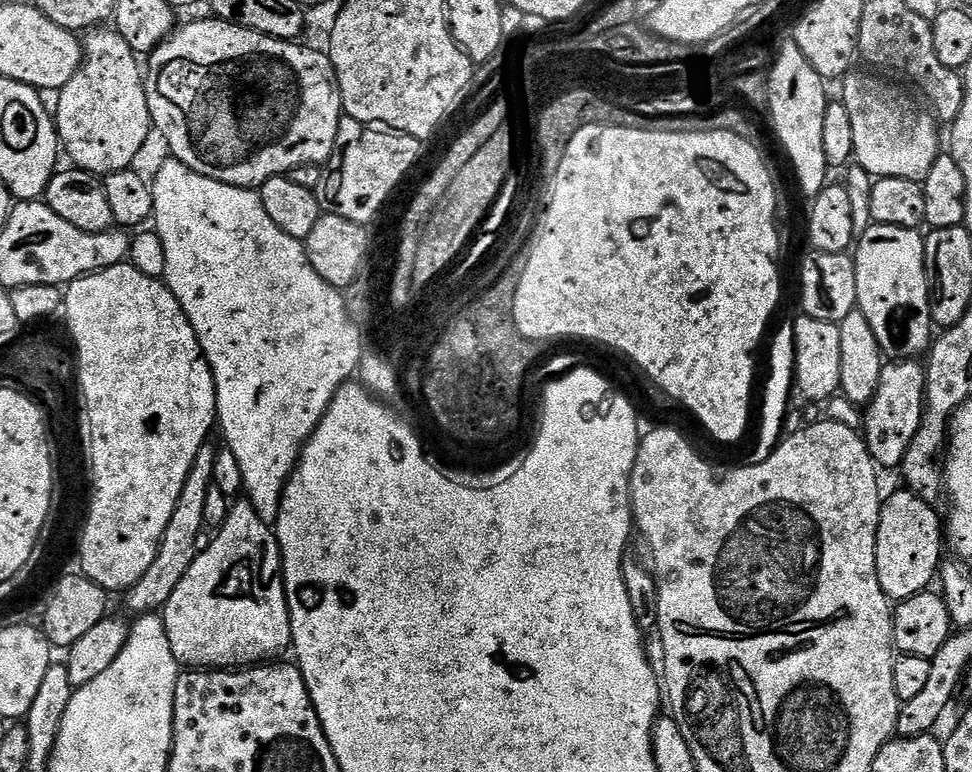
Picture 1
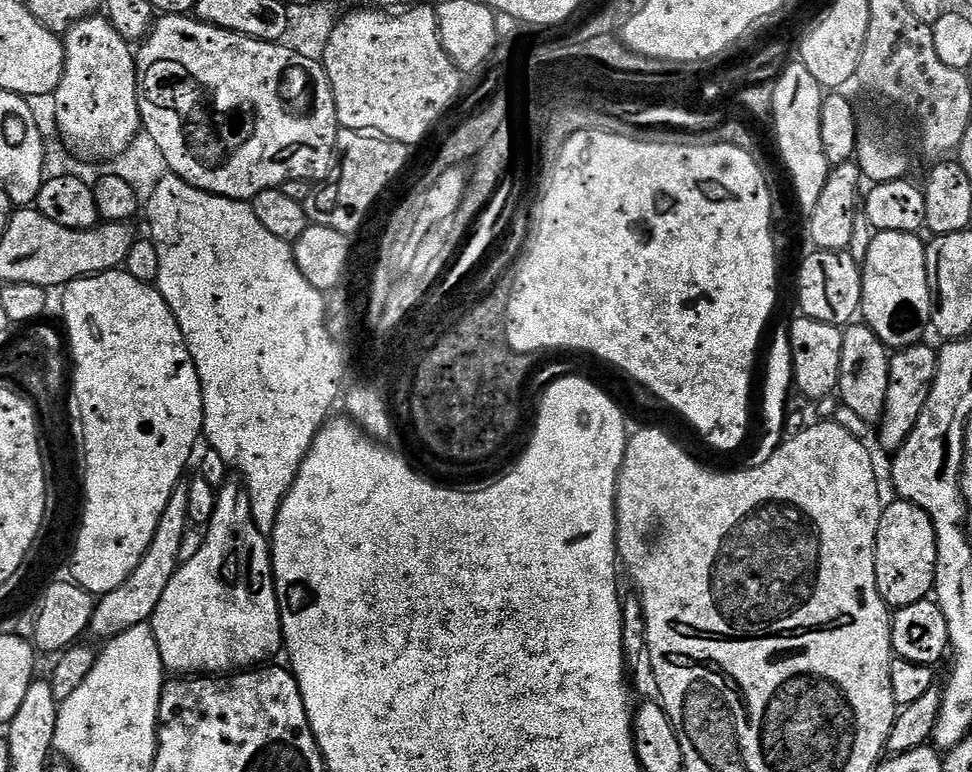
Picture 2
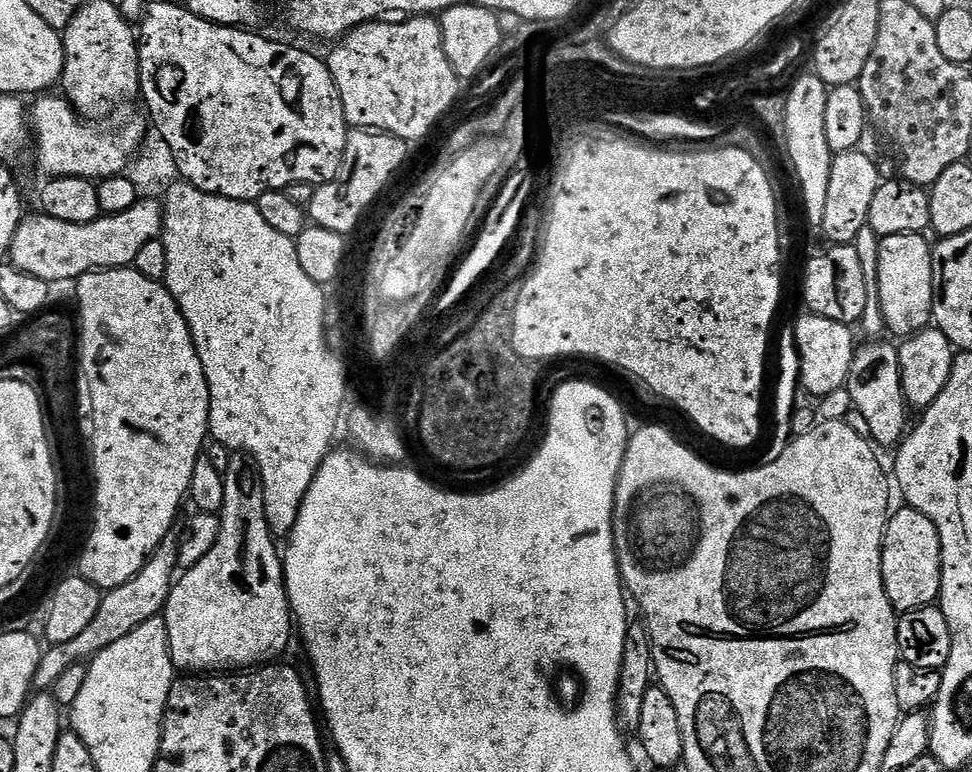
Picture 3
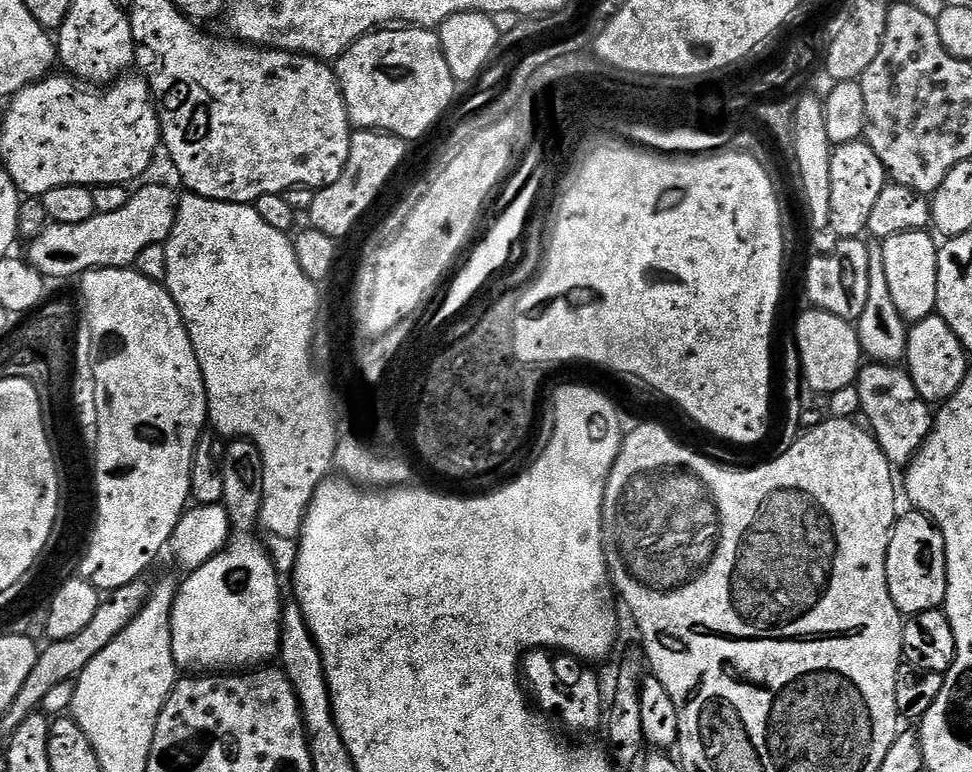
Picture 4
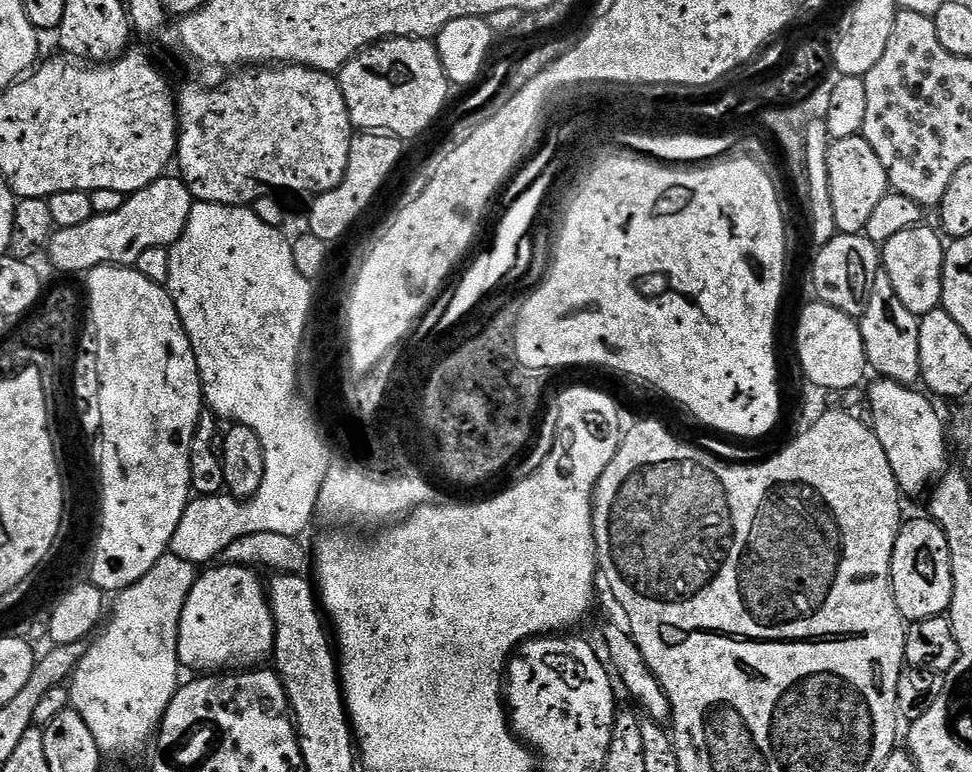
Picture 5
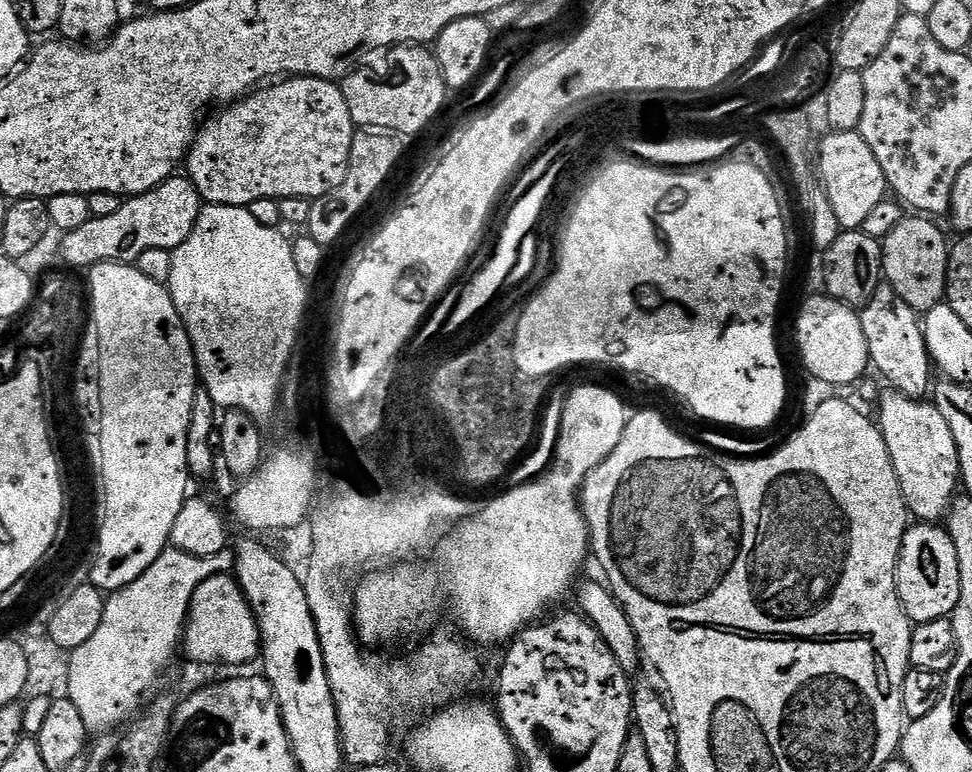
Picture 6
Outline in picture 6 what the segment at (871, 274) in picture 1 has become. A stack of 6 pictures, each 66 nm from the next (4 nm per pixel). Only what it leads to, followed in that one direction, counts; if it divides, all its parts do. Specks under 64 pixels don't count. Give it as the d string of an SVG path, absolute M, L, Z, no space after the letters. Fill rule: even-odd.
M905 218L882 241L883 279L915 310L927 310L945 299L948 286L949 241L944 241L939 223L928 218ZM916 219L916 220L912 220Z

